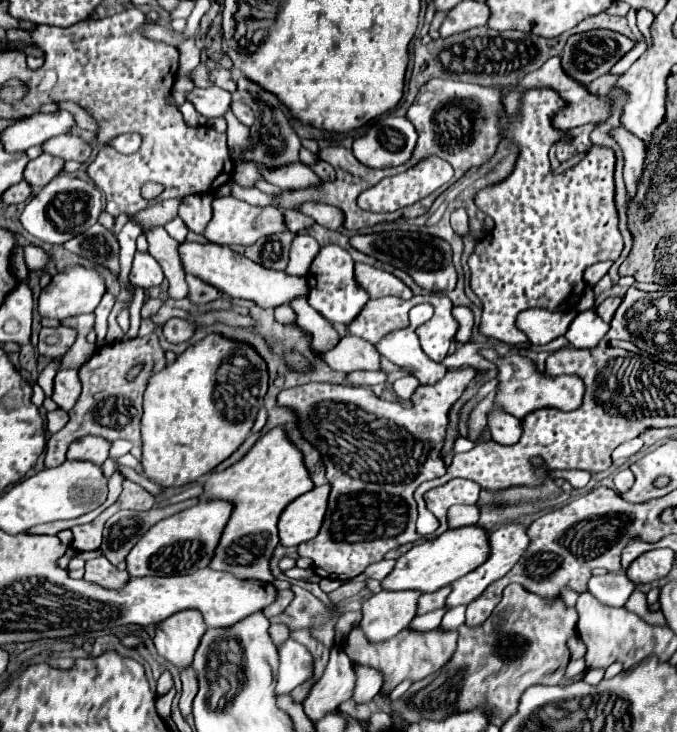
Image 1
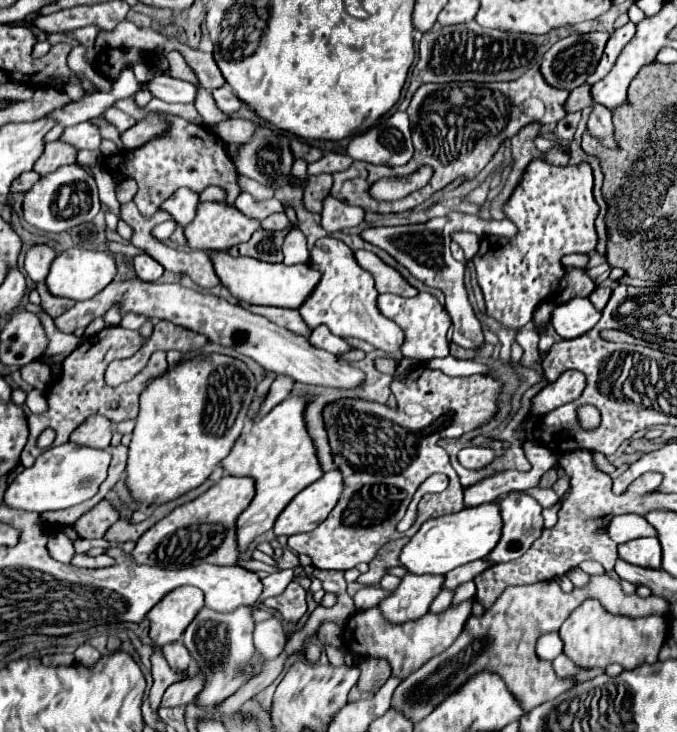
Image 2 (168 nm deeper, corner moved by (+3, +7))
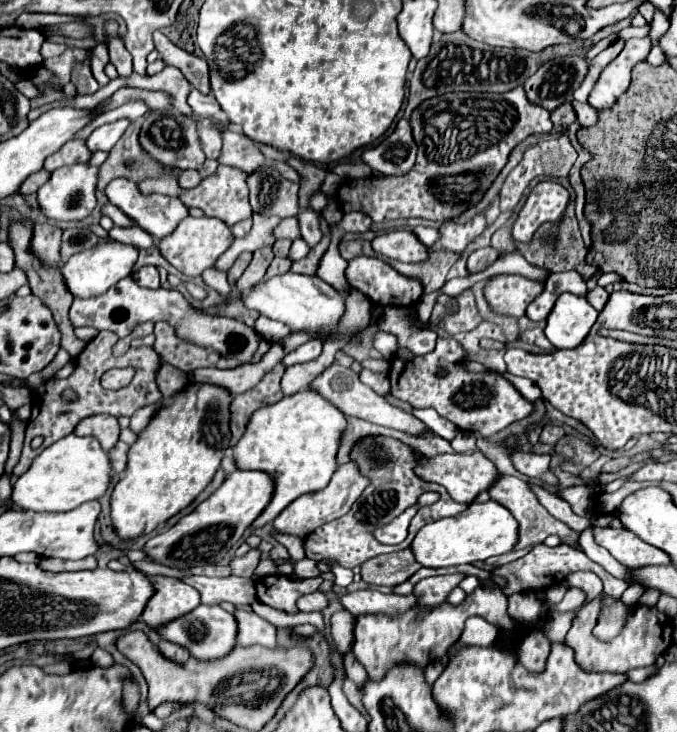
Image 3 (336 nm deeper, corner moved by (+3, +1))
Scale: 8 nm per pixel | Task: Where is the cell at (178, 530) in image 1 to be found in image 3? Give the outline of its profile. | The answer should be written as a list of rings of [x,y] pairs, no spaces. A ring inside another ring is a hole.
[[[235,471],[231,473],[223,485],[201,505],[195,507],[189,515],[181,517],[177,525],[167,529],[161,535],[151,537],[143,551],[155,563],[175,567],[183,573],[199,565],[213,565],[219,563],[229,549],[241,539],[243,531],[253,523],[253,519],[263,511],[263,507],[271,501],[273,483],[261,471]]]

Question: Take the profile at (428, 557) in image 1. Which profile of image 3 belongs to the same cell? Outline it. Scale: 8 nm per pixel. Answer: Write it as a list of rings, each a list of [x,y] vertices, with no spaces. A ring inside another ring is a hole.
[[[487,501],[487,503],[471,503],[463,513],[455,517],[445,517],[427,523],[415,535],[411,549],[417,563],[429,569],[441,569],[441,567],[453,567],[463,563],[485,561],[487,557],[509,553],[515,545],[515,539],[517,539],[515,517],[503,505],[495,501]]]

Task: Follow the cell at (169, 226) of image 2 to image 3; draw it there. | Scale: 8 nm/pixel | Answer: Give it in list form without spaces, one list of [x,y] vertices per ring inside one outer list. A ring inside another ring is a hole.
[[[113,227],[109,231],[109,237],[115,239],[115,241],[121,241],[121,243],[127,243],[127,245],[135,245],[139,249],[149,249],[153,247],[153,237],[143,231],[143,229],[137,229],[137,227]]]

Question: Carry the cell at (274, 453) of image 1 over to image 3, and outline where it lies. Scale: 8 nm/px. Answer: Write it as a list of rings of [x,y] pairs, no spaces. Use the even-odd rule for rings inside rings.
[[[299,391],[283,397],[279,403],[259,409],[245,435],[233,447],[233,459],[237,469],[263,471],[273,479],[273,497],[263,513],[251,523],[251,529],[259,529],[271,523],[289,503],[297,497],[323,489],[335,473],[335,455],[339,437],[345,429],[345,415],[327,399],[313,391]]]

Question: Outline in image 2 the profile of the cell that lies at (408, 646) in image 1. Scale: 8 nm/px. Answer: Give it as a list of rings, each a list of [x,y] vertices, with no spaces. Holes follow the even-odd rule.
[[[467,599],[459,605],[451,605],[443,613],[437,613],[437,615],[427,613],[425,617],[407,621],[403,625],[385,621],[385,617],[379,613],[379,609],[357,611],[345,625],[347,649],[357,655],[363,655],[363,657],[375,657],[375,659],[389,661],[391,675],[405,679],[413,671],[417,671],[421,665],[425,665],[431,657],[445,651],[459,637],[459,633],[463,631],[463,625],[467,623],[467,617],[471,615],[471,607],[473,607],[473,599]]]

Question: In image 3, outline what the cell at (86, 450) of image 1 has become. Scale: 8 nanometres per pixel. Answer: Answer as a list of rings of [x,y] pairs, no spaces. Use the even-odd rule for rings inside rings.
[[[93,415],[83,419],[75,427],[75,435],[79,437],[95,437],[103,451],[109,451],[119,439],[119,425],[113,415]]]

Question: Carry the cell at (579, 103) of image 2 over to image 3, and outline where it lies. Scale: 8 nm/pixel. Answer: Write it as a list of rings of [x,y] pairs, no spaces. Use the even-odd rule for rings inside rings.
[[[567,101],[567,103],[563,103],[561,107],[557,107],[557,109],[551,113],[551,121],[553,121],[555,125],[569,127],[571,123],[575,123],[575,121],[577,121],[577,113],[575,113],[573,105]]]

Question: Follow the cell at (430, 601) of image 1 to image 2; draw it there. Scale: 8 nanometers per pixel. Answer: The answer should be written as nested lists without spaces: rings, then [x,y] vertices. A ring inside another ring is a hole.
[[[479,559],[479,561],[467,563],[467,565],[461,565],[461,567],[457,567],[457,569],[453,569],[451,573],[445,575],[443,587],[445,587],[445,589],[457,589],[461,583],[475,579],[479,573],[483,573],[483,571],[489,569],[491,565],[493,565],[493,563],[487,561],[487,559]]]

